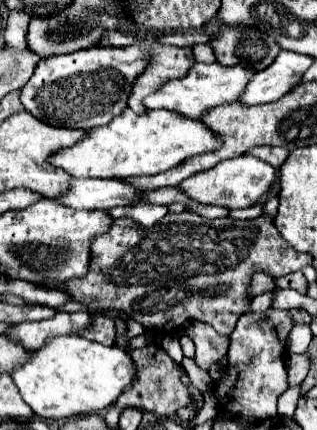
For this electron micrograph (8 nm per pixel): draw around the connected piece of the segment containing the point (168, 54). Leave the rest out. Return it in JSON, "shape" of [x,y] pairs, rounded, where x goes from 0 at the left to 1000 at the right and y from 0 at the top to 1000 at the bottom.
{"shape":[[[498,105],[479,119],[479,137],[467,160],[429,184],[416,221],[404,230],[404,249],[429,263],[467,258],[454,249],[454,226],[479,212],[498,212],[530,184],[574,184],[612,151],[606,109],[549,109],[549,105]]]}

